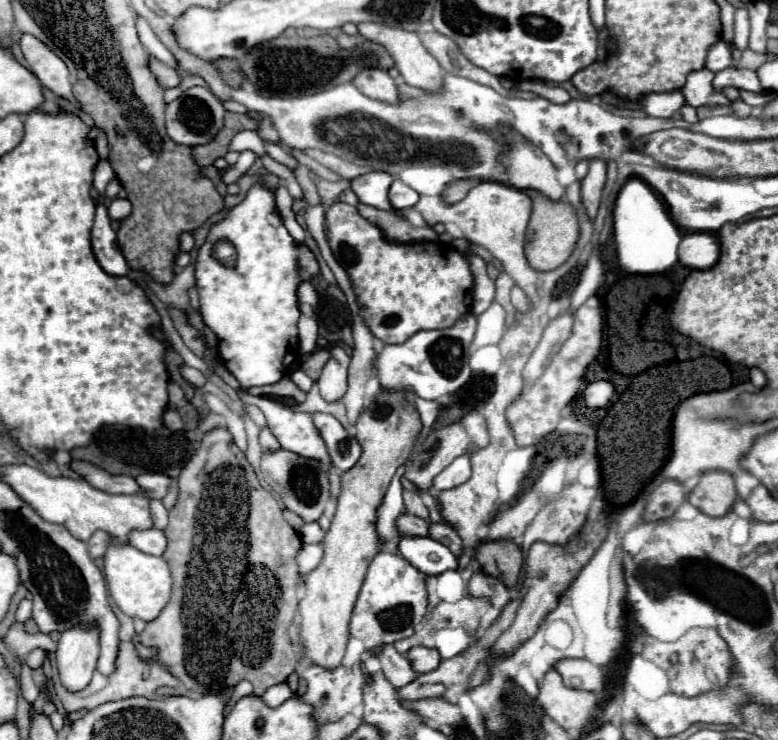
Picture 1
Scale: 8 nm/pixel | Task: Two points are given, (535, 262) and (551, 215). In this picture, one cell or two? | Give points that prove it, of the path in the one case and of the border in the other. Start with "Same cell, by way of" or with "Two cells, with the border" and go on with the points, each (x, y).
Same cell, by way of (542, 240)

